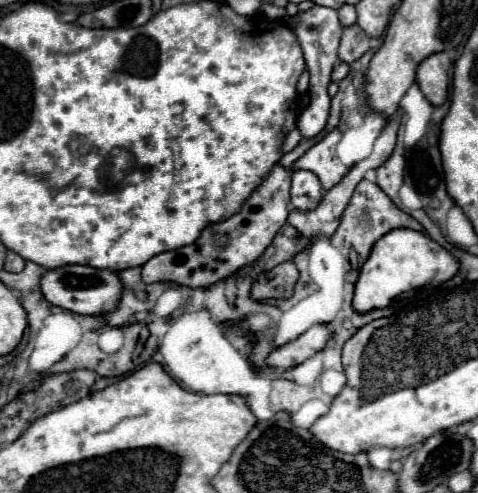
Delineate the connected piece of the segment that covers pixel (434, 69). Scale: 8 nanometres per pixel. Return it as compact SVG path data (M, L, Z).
M439 52L425 58L417 68L417 84L433 106L441 106L447 100L447 94L449 94L447 66L449 64L451 64L449 56L445 52Z

